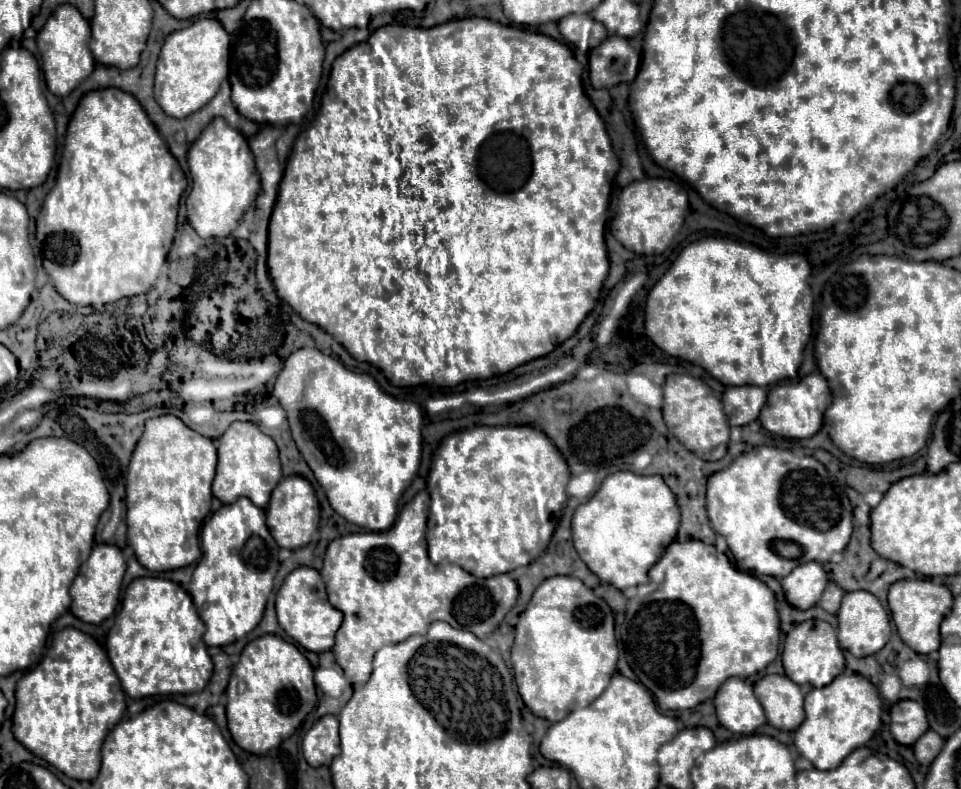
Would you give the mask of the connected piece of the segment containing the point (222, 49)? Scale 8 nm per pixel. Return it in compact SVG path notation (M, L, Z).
M200 18L184 30L172 32L160 52L156 68L156 102L168 116L186 118L206 106L229 76L230 36L214 18Z

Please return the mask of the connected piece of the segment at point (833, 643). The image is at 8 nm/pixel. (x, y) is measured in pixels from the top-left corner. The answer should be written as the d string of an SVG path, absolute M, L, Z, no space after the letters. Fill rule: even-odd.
M808 620L802 624L796 624L792 632L784 638L784 650L782 650L782 664L786 670L786 676L796 684L810 684L814 688L830 684L838 674L844 672L844 654L838 646L836 630L822 620Z

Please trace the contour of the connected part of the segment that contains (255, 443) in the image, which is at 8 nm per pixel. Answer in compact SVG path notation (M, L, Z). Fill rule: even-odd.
M234 422L218 438L218 466L212 482L212 494L222 504L232 504L232 500L248 496L252 504L256 504L258 508L266 508L268 496L272 494L272 488L278 484L280 476L282 472L280 472L276 442L270 436L262 434L256 424Z

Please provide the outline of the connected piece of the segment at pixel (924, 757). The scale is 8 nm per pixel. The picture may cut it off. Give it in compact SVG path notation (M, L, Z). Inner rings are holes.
M928 730L924 736L920 736L920 740L912 746L916 760L922 766L930 766L930 762L938 756L940 748L944 746L944 738L940 738L934 730Z

